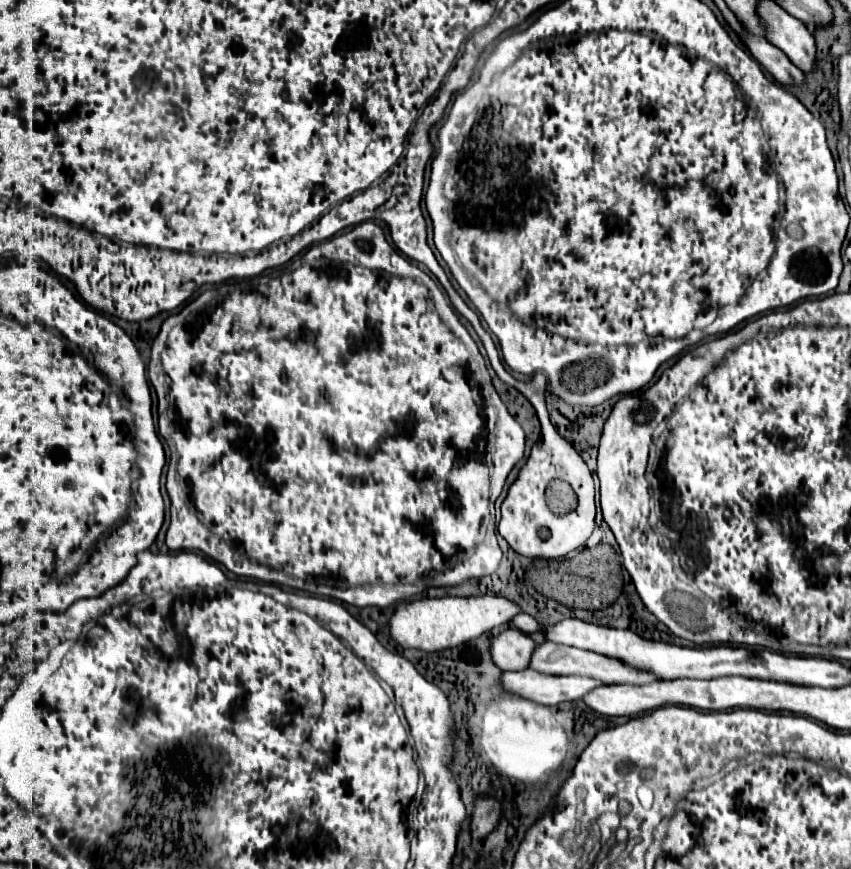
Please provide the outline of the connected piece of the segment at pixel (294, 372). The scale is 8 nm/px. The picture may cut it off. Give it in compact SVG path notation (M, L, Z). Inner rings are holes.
M362 222L350 232L312 246L312 258L316 260L302 260L298 268L286 270L278 276L238 280L202 292L196 300L186 304L180 314L166 318L153 340L148 378L158 394L160 434L174 442L180 456L176 476L168 476L166 482L166 490L172 500L172 522L166 532L168 548L198 550L226 566L236 576L274 582L276 586L288 586L314 596L336 598L358 608L386 608L402 600L410 600L414 594L420 594L432 586L456 586L470 578L492 574L500 564L502 550L498 545L496 528L488 528L488 504L495 503L506 484L508 472L524 456L524 430L508 414L492 386L476 342L458 320L458 314L450 302L444 300L444 294L438 290L436 282L414 263L396 254L378 224ZM258 564L280 572L258 572Z

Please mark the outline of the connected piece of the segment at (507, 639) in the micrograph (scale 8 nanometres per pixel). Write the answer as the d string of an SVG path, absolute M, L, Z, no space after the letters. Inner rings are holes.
M504 628L492 638L492 658L502 670L524 670L530 664L536 642L518 628Z

